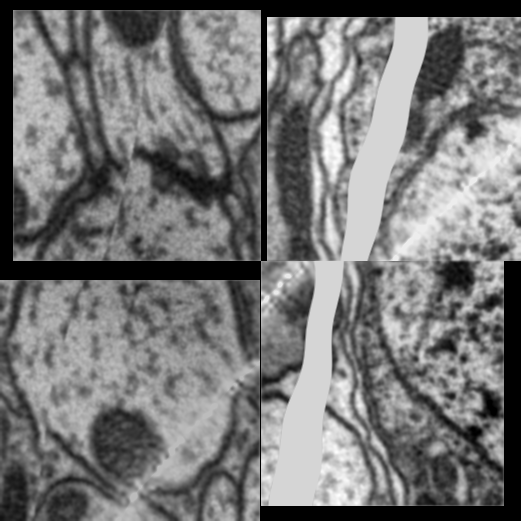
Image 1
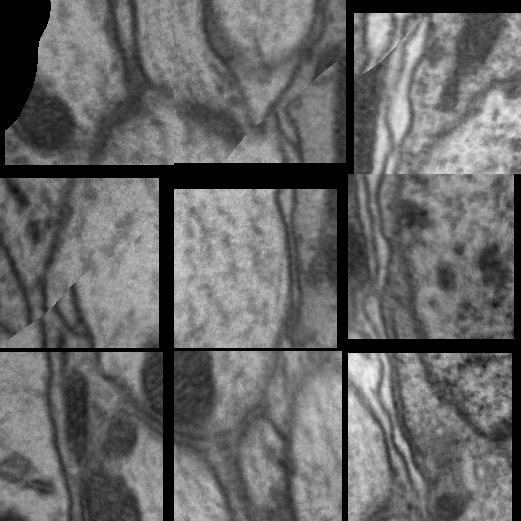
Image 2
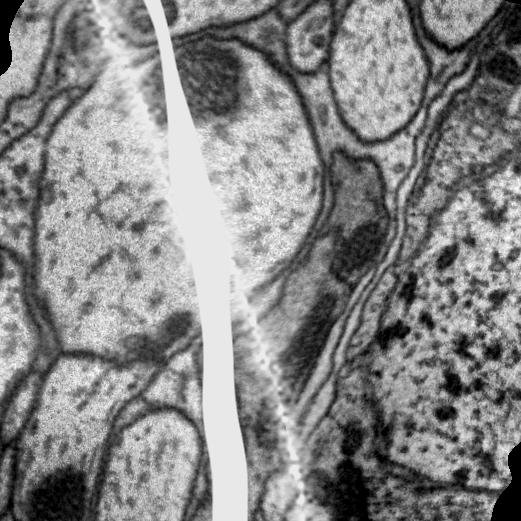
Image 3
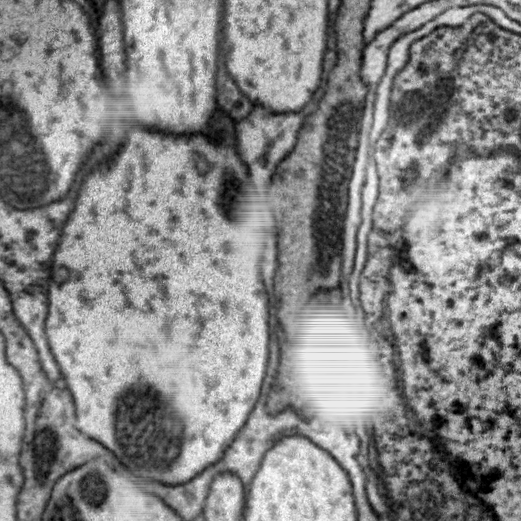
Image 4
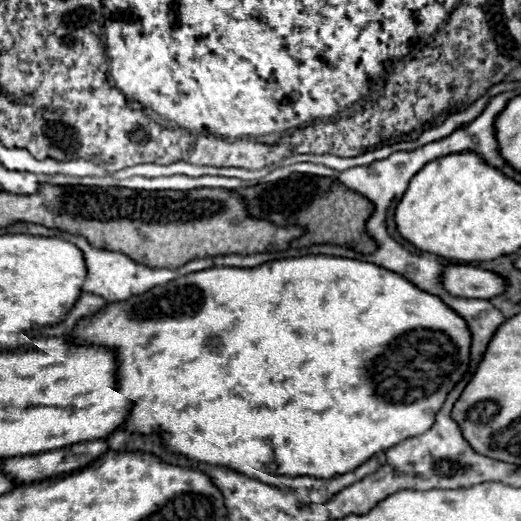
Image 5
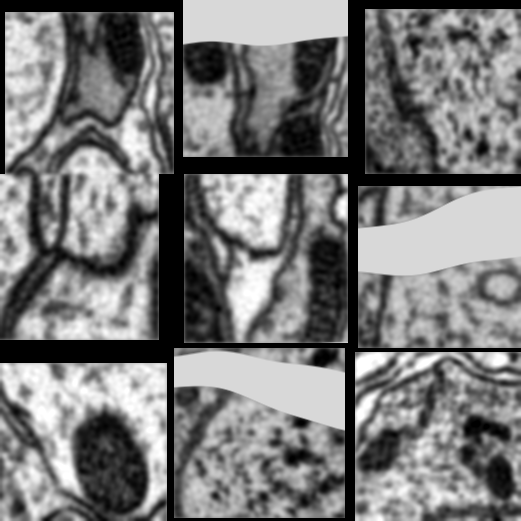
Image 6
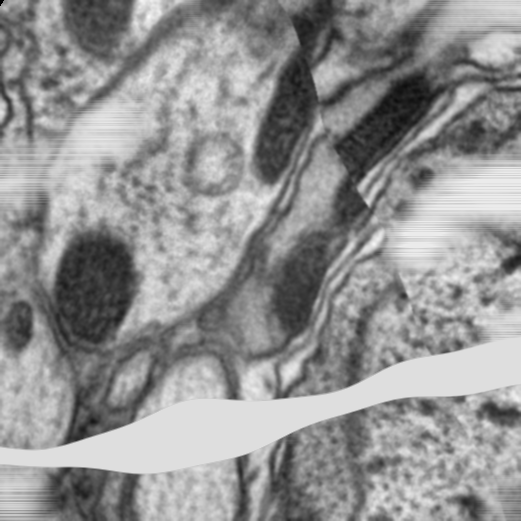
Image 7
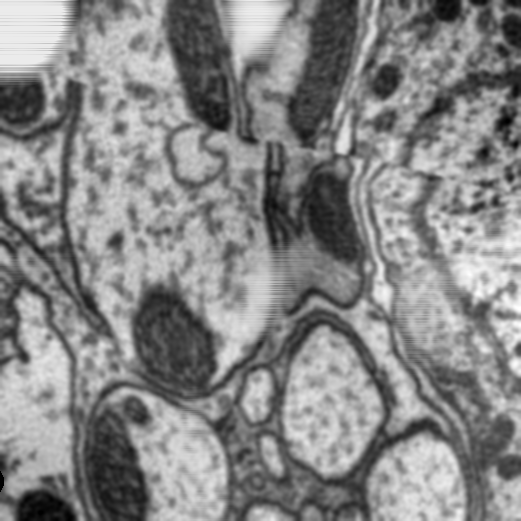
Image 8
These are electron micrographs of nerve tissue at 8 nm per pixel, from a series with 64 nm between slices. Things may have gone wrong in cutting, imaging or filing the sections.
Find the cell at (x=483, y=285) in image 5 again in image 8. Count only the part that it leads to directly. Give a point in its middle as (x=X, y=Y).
(x=258, y=400)

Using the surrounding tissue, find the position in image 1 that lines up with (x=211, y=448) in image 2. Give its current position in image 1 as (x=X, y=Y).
(x=171, y=491)

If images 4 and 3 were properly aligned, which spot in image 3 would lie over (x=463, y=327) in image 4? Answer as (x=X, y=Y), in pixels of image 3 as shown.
(x=468, y=291)

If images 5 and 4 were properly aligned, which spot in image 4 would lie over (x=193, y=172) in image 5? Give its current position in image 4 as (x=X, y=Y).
(x=362, y=234)

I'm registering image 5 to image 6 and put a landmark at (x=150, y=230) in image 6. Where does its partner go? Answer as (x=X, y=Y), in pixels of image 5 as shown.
(x=68, y=345)

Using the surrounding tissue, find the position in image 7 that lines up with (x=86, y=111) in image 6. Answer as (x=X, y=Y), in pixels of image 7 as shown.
(x=223, y=335)

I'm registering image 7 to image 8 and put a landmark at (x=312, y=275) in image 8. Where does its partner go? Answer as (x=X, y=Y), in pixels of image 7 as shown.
(x=245, y=308)

